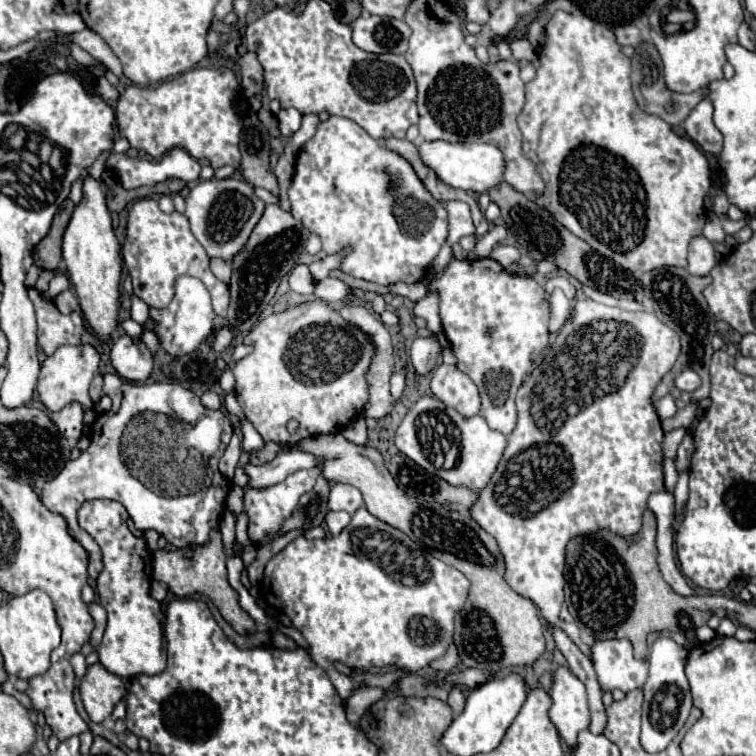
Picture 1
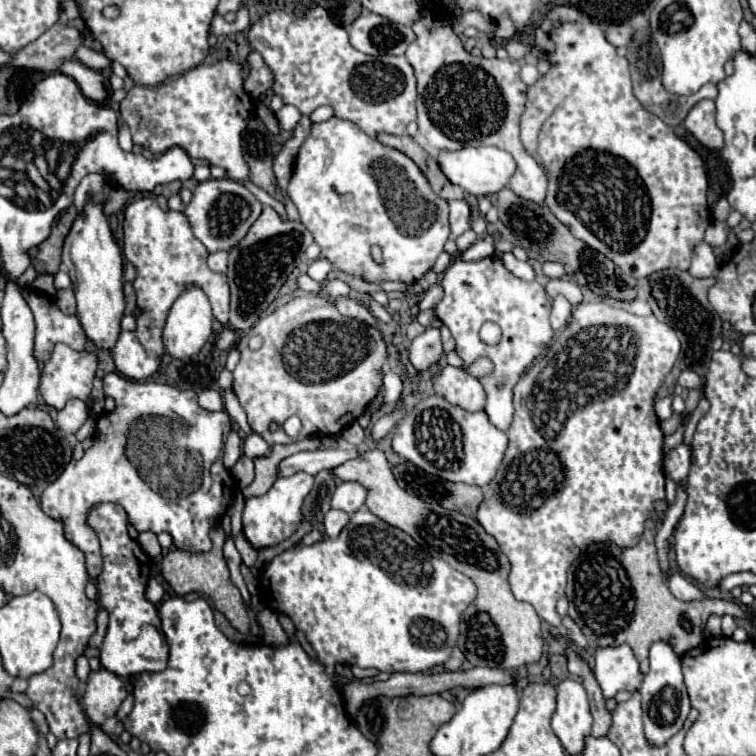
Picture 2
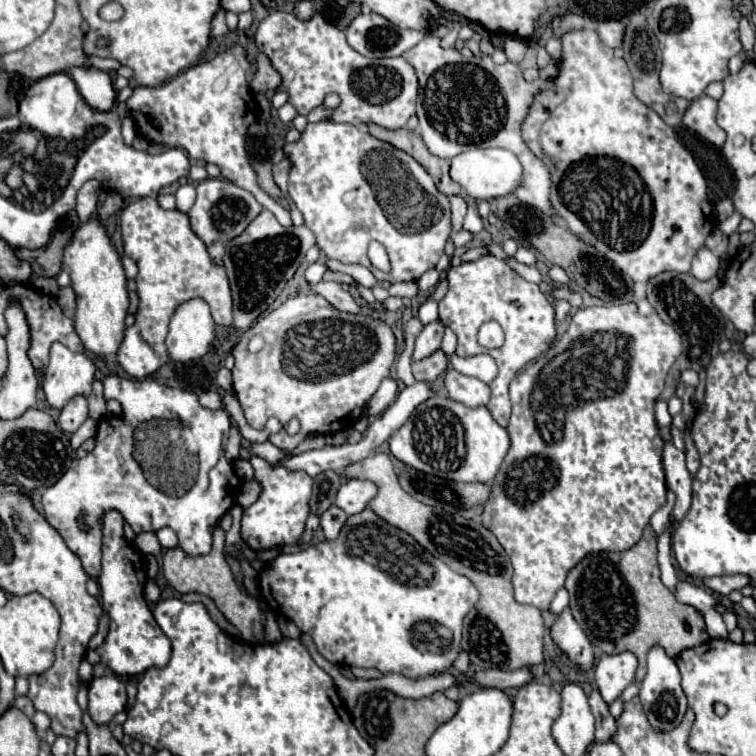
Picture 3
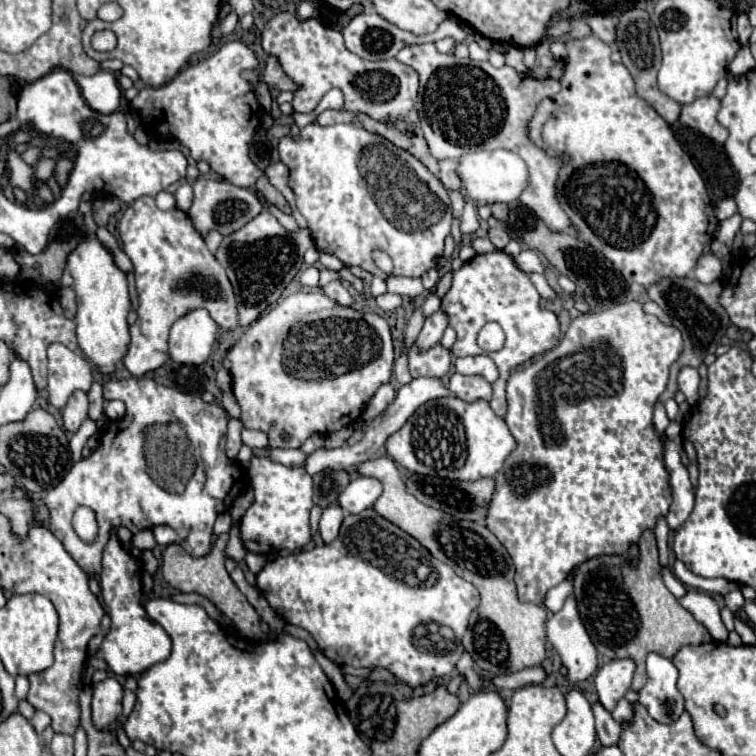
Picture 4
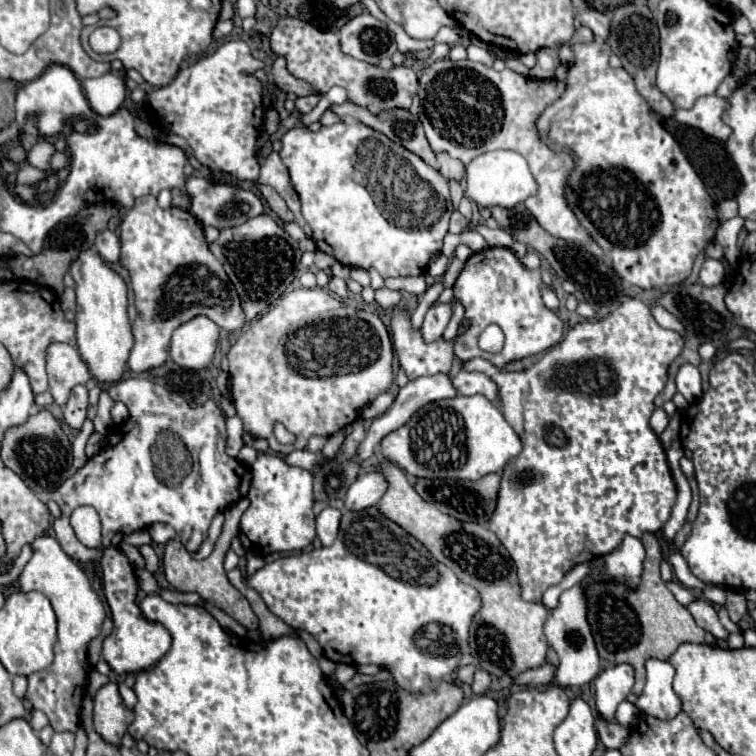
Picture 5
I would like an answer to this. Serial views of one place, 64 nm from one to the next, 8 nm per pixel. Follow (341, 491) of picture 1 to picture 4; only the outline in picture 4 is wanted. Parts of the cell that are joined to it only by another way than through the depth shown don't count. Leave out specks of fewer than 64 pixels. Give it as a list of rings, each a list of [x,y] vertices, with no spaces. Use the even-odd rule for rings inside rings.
[[[356,476],[340,494],[340,506],[350,514],[360,514],[366,508],[372,508],[382,494],[382,482],[370,476]]]

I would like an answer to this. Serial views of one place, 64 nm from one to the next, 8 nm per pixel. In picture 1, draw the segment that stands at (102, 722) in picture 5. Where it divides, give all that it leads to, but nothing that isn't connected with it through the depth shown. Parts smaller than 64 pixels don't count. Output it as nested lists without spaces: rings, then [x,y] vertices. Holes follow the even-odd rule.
[[[94,664],[88,666],[88,672],[82,678],[80,696],[90,720],[102,722],[126,696],[126,686],[116,674],[110,674],[102,664]]]

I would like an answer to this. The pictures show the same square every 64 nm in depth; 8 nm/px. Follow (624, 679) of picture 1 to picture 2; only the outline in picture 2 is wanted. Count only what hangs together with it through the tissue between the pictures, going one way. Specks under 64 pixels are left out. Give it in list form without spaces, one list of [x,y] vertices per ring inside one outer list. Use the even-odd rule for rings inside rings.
[[[626,644],[616,648],[600,648],[596,652],[594,676],[604,698],[614,698],[620,690],[638,690],[644,678],[638,670],[638,660]]]

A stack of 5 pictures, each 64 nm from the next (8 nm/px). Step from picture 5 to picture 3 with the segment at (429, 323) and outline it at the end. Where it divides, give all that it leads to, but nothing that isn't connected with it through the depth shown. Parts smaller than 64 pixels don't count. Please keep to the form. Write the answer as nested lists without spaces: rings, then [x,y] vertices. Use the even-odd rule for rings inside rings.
[[[434,320],[430,324],[424,326],[424,330],[420,332],[420,336],[416,338],[416,348],[414,348],[414,360],[422,360],[426,356],[430,356],[434,350],[440,348],[442,336],[444,336],[444,324],[440,320]]]

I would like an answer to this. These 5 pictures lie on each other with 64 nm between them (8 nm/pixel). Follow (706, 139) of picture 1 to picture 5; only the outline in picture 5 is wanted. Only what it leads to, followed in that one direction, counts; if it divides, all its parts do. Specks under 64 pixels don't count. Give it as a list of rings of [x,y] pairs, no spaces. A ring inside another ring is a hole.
[[[712,94],[712,96],[698,98],[696,104],[690,110],[676,108],[674,114],[672,114],[672,118],[676,122],[680,122],[680,124],[698,128],[704,134],[714,136],[714,138],[718,138],[718,140],[724,142],[732,134],[730,126],[724,124],[724,120],[722,120],[724,110],[728,110],[728,100]]]

